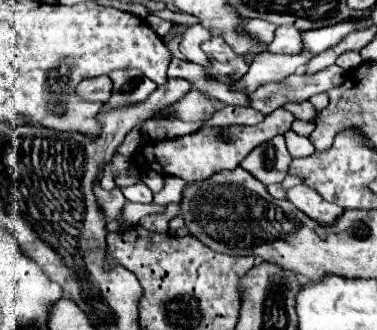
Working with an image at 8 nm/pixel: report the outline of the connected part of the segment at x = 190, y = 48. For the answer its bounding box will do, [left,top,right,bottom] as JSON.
[181,24,211,66]

